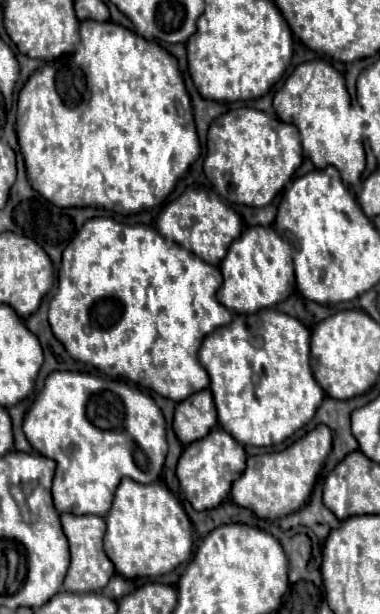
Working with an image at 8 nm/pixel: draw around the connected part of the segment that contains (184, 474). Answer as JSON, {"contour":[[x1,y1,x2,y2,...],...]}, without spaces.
{"contour":[[214,428,204,440,196,440,190,446,184,448,178,468,176,468,176,478,180,482,180,490,184,492,186,500,192,504,194,510,210,510,220,506,228,494,232,482,244,472,246,468,246,450,244,446,228,436,222,428]]}

